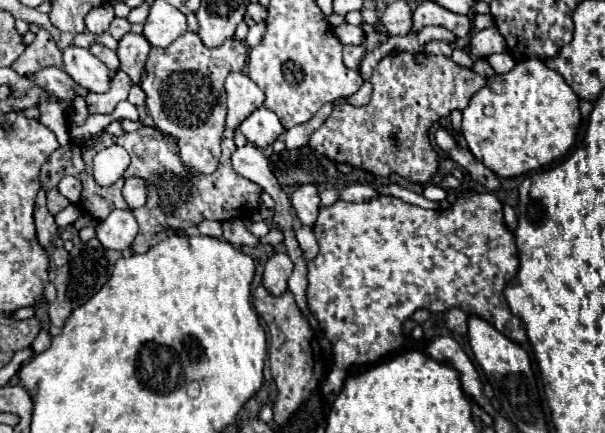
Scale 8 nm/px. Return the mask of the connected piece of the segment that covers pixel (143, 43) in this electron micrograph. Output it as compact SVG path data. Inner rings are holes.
M128 32L124 38L118 40L116 54L120 58L120 68L132 78L132 82L140 82L148 52L150 52L150 44L140 34Z

